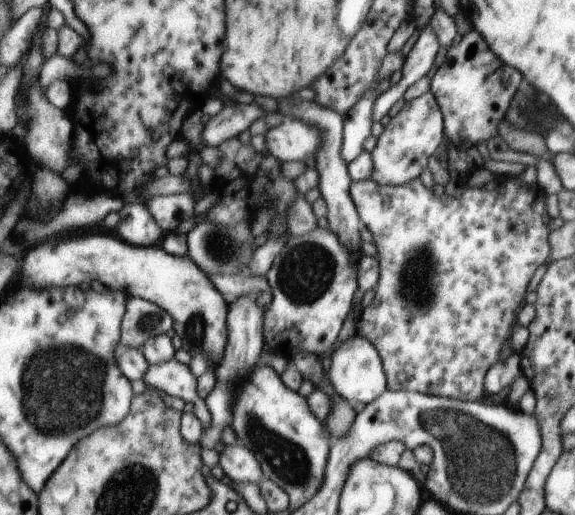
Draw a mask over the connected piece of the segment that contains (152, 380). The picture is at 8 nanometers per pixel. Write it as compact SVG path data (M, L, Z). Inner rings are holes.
M174 359L163 364L151 364L143 381L148 388L162 390L173 398L191 402L193 414L203 422L203 433L209 428L210 412L197 392L198 378L195 378L187 364L181 364L179 360Z

